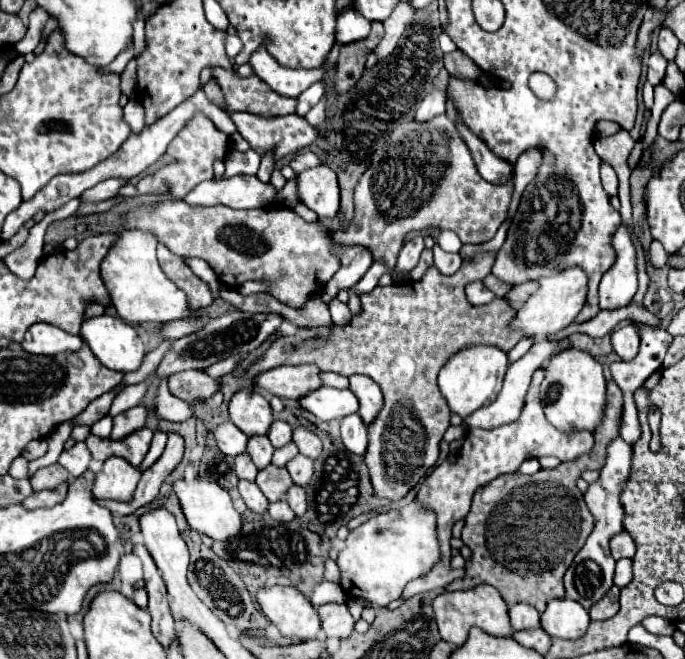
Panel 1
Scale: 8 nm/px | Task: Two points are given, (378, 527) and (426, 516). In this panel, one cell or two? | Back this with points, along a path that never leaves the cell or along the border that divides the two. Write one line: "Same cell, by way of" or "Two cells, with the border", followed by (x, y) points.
Same cell, by way of (402, 526)

